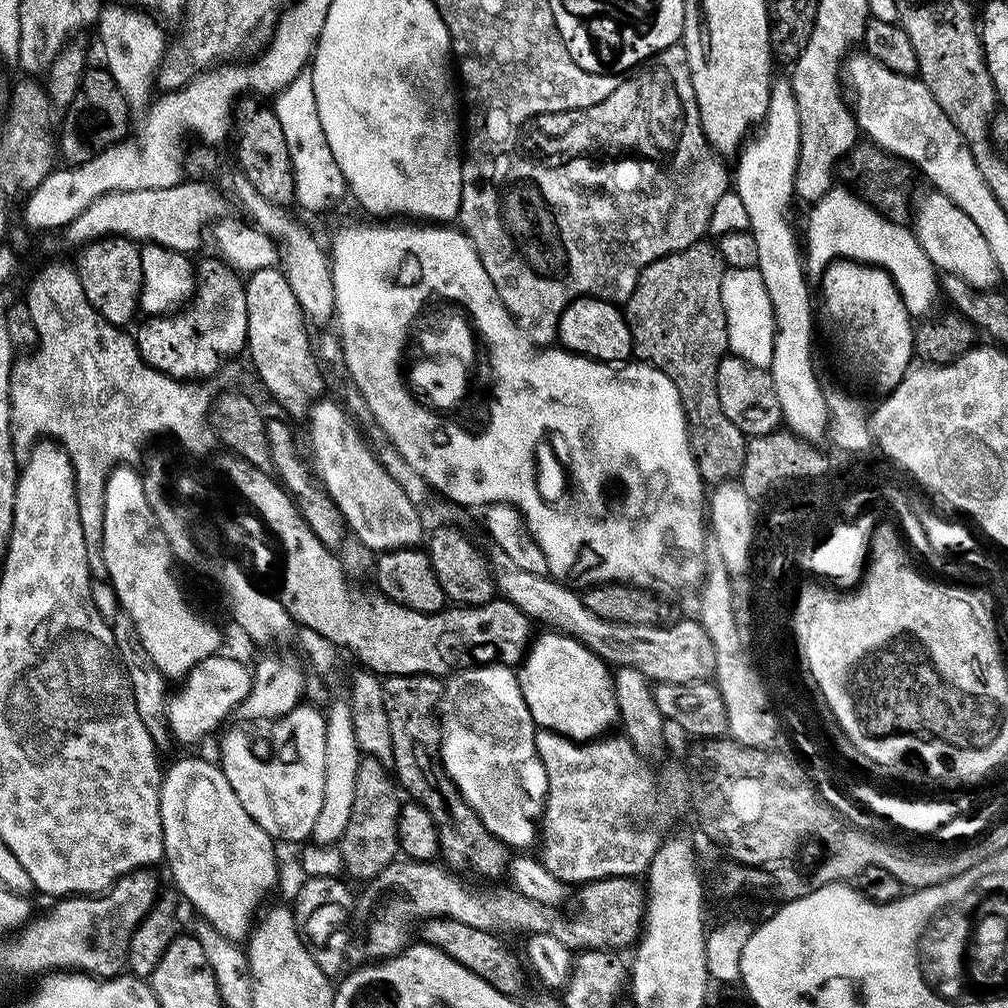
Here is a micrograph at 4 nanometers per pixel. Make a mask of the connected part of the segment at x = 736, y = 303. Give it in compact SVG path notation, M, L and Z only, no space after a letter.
M728 268L725 271L722 278L722 306L728 323L728 346L731 355L750 362L750 366L771 369L776 319L770 294L762 282L759 268Z

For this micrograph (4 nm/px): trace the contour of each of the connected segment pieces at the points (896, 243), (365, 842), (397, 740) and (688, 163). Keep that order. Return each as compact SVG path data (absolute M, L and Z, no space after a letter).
M836 190L827 197L826 202L816 202L811 205L812 217L808 220L808 228L812 231L813 270L816 274L823 273L824 269L837 259L838 252L828 245L828 239L831 236L840 236L844 232L845 238L850 243L856 244L859 240L864 243L858 253L861 261L875 262L896 283L896 289L900 292L900 298L909 316L931 317L932 306L936 302L936 292L938 296L938 271L916 240L915 231L904 224L895 224L893 220L884 219L871 204L865 202L859 195L856 196Z
M361 755L360 765L355 779L354 806L350 813L350 822L346 825L338 843L347 875L356 880L369 882L397 859L400 852L398 842L398 814L401 797L396 797L398 784L389 765L378 762L378 758Z
M386 676L383 677L382 698L386 702L386 718L390 718L390 738L392 739L392 764L394 765L394 776L398 781L399 787L409 792L411 799L423 806L426 810L430 810L430 816L434 818L434 824L438 826L438 840L440 842L440 856L443 863L447 865L453 872L457 874L469 874L473 872L476 876L485 876L483 878L488 882L499 881L507 873L510 859L510 849L507 844L503 844L498 838L494 838L494 834L490 834L490 830L486 830L486 826L482 824L482 818L478 818L478 814L474 814L474 810L462 798L462 794L456 788L455 782L448 777L448 771L444 768L444 761L440 758L440 725L437 720L438 705L440 703L440 695L444 693L444 684L439 676Z
M679 43L668 47L662 56L673 76L684 117L680 119L680 130L674 144L660 154L646 154L634 144L621 158L605 159L608 160L605 164L595 164L592 158L568 158L563 162L552 162L554 164L544 162L542 166L522 162L522 188L526 188L526 200L504 200L504 170L506 166L518 163L515 146L504 144L500 138L492 138L488 144L495 156L463 153L464 185L459 219L477 220L480 224L463 225L462 231L476 245L482 266L494 290L498 290L498 298L520 331L525 332L537 346L548 346L556 340L556 327L562 318L562 310L566 310L569 301L577 296L597 296L599 300L613 302L628 300L641 270L647 264L696 243L708 232L710 214L714 214L718 198L730 190L719 176L722 158L708 143L700 125L698 102L693 82L688 76L684 46Z

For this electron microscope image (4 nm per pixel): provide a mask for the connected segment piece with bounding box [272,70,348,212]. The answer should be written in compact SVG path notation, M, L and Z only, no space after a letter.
M306 70L300 72L290 85L275 95L273 101L272 109L282 125L295 175L295 203L312 212L324 212L336 205L348 191L345 176L338 168L322 131L311 73Z

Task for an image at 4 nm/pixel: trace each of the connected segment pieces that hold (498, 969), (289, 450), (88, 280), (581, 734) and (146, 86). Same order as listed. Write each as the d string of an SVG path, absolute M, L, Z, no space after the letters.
M449 916L425 920L422 924L422 932L423 928L423 943L442 950L442 954L454 958L454 962L466 966L466 970L478 974L478 978L490 982L490 986L494 986L494 990L513 998L521 995L519 992L524 988L525 965L522 960L522 965L520 965L519 958L500 941L503 939L497 933L478 930L478 926L466 926L466 922L451 920Z
M269 419L267 421L270 458L272 459L271 471L278 477L289 496L295 500L296 505L300 507L300 513L306 518L310 530L314 530L314 534L318 534L318 542L322 542L333 550L339 549L346 539L345 520L339 509L336 508L336 503L318 483L305 453L303 456L299 446L296 445L296 436L292 433L291 426L287 424L289 421L284 420Z
M106 236L91 241L81 252L84 253L80 256L78 271L90 306L94 306L94 310L111 324L128 326L138 315L143 288L142 258L137 241L126 236Z
M555 630L541 632L529 643L516 672L532 721L537 729L557 732L577 742L603 737L618 720L609 665L572 636Z
M105 3L101 7L100 19L94 28L94 31L100 35L100 48L104 51L105 60L103 60L103 63L108 69L108 73L114 78L114 82L118 82L118 90L122 90L122 94L128 103L129 113L132 114L136 114L136 112L139 112L139 114L143 113L148 108L154 96L152 84L154 88L154 81L157 79L158 69L166 55L164 32L155 22L157 23L147 11L137 10L132 6L123 8L120 4Z

